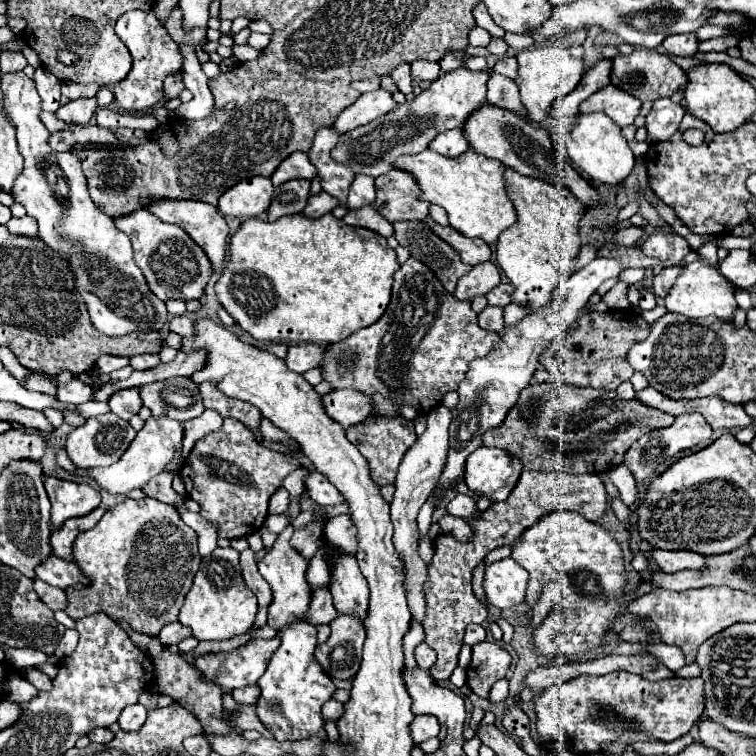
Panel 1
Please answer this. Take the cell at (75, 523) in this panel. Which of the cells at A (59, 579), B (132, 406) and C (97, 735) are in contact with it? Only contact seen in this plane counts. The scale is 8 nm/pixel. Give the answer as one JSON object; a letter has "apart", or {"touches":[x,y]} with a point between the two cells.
{"A":{"touches":[60,557]},"B":"apart","C":"apart"}

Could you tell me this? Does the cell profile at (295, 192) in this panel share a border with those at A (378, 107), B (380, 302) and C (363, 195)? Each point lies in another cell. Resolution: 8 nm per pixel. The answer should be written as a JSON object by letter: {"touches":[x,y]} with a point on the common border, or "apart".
{"A":"apart","B":{"touches":[283,216]},"C":"apart"}

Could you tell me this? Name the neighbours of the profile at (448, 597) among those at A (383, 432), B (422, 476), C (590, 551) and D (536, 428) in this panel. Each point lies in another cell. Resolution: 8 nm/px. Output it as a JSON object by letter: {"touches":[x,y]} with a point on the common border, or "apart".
{"A":"apart","B":{"touches":[425,594]},"C":{"touches":[552,512]},"D":{"touches":[560,471]}}

